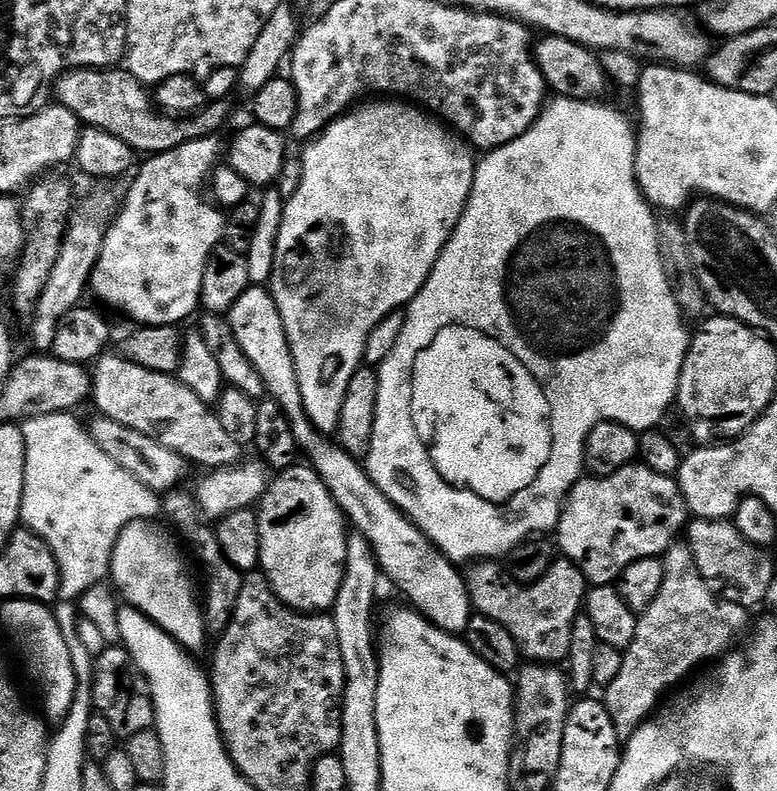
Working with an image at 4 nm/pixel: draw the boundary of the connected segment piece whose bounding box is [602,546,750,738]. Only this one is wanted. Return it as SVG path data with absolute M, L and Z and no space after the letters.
M680 547L669 548L663 557L662 590L639 617L634 642L624 652L622 674L607 685L605 692L608 693L602 696L616 732L622 738L632 736L643 726L645 720L661 707L665 697L677 687L675 684L679 680L686 679L699 664L707 660L716 662L727 656L750 628L749 609L728 598L719 600L708 589L711 588L709 581L696 568L691 547Z

